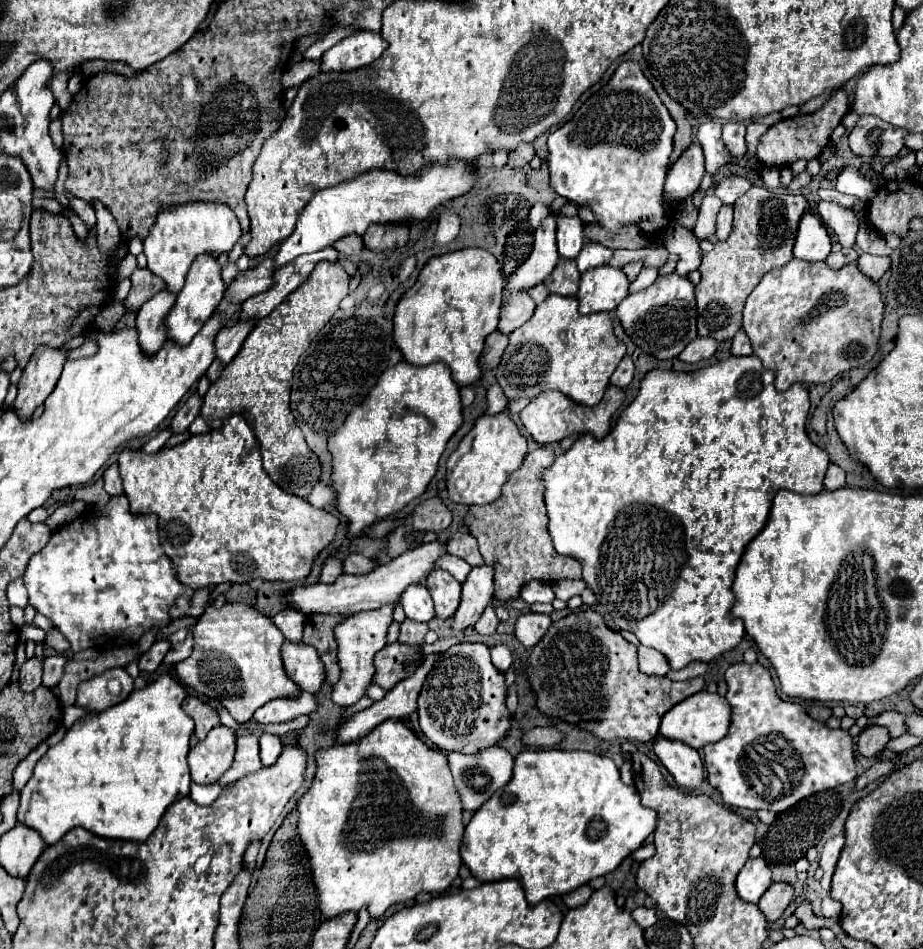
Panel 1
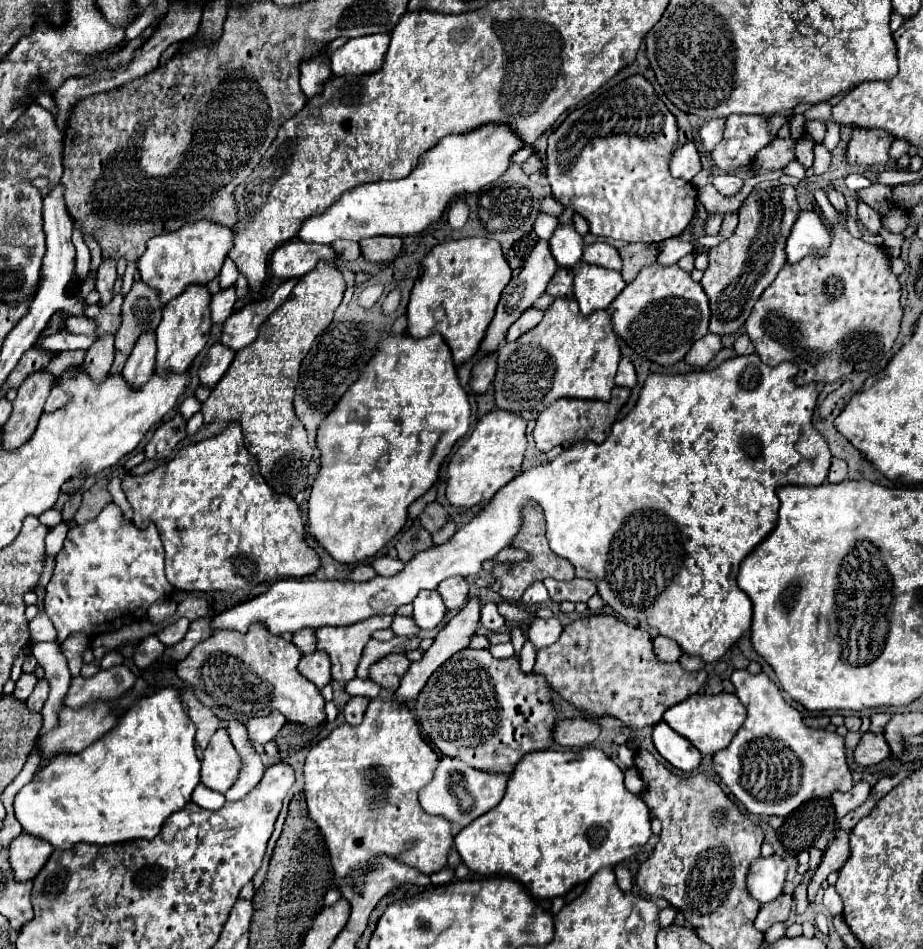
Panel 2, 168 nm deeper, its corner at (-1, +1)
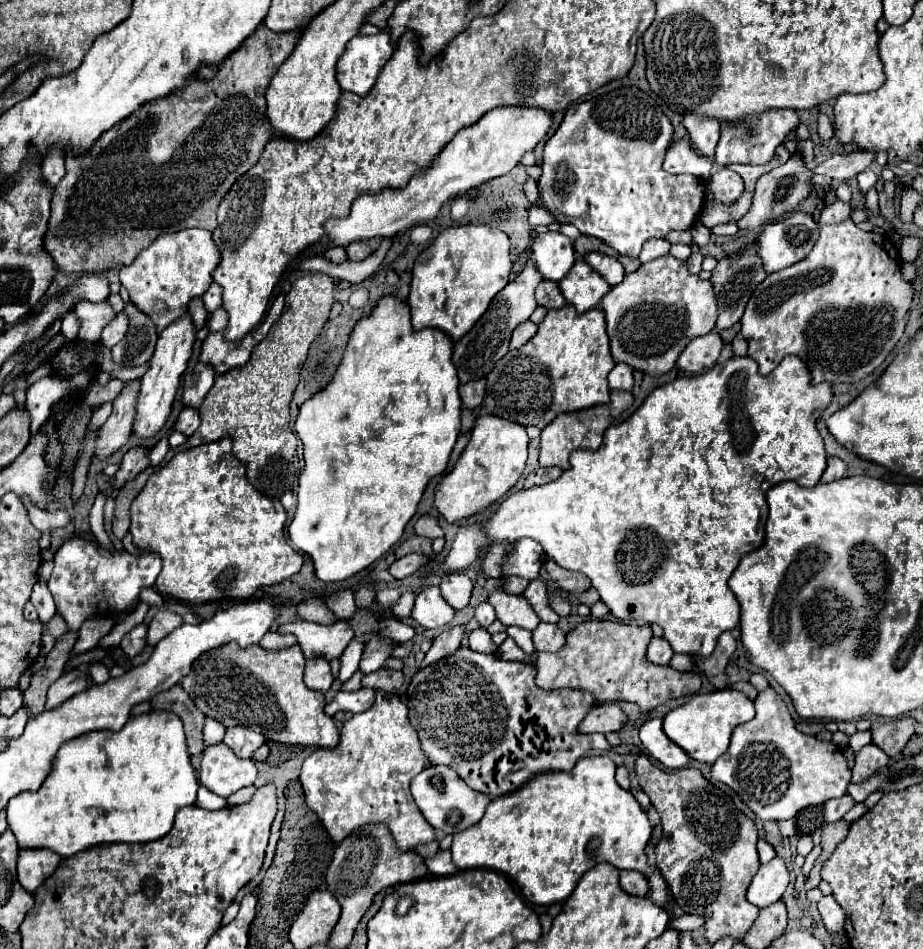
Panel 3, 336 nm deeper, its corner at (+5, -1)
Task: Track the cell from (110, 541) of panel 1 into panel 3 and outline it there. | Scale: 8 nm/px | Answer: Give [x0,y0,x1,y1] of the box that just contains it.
[48,537,162,631]

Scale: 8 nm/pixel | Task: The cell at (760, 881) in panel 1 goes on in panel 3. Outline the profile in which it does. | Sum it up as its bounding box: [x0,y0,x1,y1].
[746,857,788,907]

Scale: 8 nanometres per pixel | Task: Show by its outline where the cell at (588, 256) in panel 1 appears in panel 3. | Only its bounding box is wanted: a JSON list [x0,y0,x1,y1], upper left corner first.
[582,253,624,285]

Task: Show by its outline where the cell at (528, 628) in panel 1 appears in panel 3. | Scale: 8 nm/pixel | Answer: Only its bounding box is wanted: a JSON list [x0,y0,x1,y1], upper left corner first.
[532,623,566,651]

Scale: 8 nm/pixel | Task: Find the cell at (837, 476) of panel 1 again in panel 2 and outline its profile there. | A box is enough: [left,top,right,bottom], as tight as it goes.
[828,459,848,483]

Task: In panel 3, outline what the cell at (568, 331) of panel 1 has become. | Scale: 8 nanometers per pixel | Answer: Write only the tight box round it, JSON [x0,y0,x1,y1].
[484,305,614,429]

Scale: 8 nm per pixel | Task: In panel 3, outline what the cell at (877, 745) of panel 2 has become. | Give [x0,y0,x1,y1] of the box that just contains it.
[852,743,888,783]

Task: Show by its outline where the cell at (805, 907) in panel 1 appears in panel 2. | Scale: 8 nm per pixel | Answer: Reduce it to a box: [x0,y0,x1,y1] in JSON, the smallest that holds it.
[808,829,850,901]

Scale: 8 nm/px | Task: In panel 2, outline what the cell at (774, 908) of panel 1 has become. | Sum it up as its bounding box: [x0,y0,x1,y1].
[754,895,792,933]

